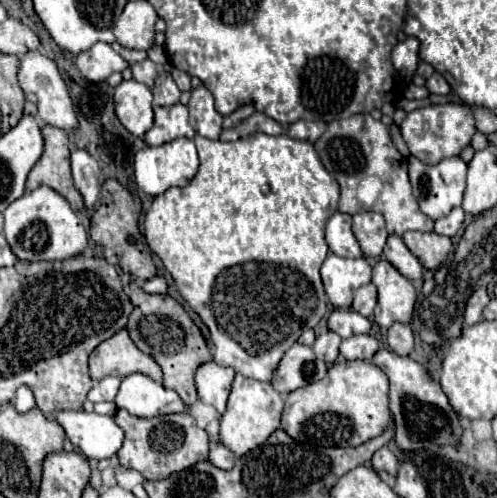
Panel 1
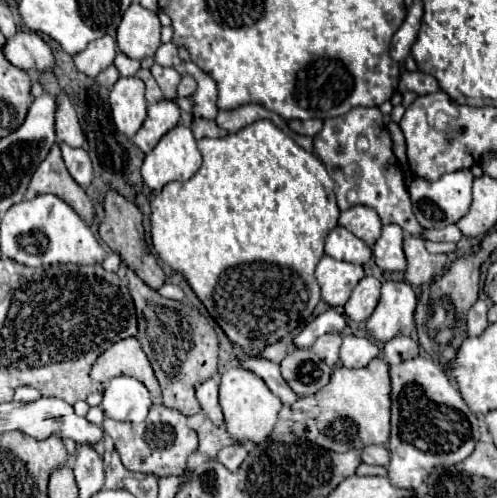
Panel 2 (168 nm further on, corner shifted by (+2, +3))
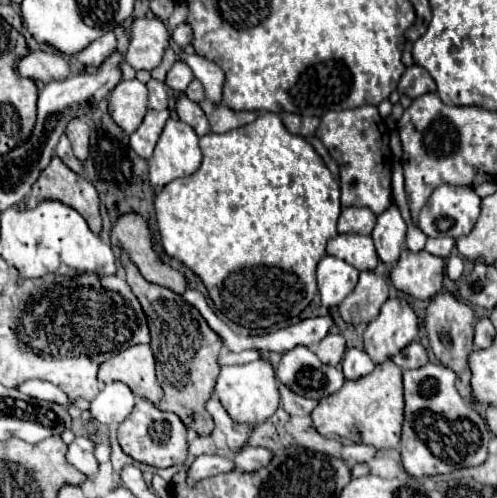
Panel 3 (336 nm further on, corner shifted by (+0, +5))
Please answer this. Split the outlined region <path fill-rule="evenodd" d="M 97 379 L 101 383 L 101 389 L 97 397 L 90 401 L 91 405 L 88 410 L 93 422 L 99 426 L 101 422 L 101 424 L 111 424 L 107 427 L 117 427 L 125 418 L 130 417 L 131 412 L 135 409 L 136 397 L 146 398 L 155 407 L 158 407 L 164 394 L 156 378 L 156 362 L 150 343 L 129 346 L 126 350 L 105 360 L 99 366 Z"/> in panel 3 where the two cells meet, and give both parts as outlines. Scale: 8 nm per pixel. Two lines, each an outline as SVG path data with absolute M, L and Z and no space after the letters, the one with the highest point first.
M150 343L129 346L105 360L97 374L101 384L124 382L136 397L146 398L159 406L164 392L156 378L156 362Z
M124 382L101 384L97 397L90 401L88 409L95 424L111 424L107 427L117 427L125 418L130 417L135 409L136 395L131 387Z

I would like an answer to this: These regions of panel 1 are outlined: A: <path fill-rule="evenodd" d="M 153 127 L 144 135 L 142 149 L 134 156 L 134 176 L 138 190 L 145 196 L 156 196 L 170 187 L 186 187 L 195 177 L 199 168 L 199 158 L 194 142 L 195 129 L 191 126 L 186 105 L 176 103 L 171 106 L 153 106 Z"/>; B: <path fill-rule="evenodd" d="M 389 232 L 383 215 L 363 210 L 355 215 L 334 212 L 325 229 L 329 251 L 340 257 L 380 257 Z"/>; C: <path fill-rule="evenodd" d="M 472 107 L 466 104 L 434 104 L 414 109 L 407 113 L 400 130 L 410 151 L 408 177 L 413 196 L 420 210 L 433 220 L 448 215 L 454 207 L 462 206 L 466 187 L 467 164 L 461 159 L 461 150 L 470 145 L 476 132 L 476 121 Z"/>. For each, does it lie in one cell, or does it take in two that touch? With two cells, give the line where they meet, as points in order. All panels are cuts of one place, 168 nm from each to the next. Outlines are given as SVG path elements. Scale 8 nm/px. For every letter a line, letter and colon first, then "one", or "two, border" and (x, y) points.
A: two, border (193, 140), (186, 136), (179, 136), (156, 145), (145, 144)
B: two, border (352, 215), (351, 230), (363, 255)
C: two, border (410, 156), (412, 155), (424, 162), (430, 163), (445, 157), (459, 156)

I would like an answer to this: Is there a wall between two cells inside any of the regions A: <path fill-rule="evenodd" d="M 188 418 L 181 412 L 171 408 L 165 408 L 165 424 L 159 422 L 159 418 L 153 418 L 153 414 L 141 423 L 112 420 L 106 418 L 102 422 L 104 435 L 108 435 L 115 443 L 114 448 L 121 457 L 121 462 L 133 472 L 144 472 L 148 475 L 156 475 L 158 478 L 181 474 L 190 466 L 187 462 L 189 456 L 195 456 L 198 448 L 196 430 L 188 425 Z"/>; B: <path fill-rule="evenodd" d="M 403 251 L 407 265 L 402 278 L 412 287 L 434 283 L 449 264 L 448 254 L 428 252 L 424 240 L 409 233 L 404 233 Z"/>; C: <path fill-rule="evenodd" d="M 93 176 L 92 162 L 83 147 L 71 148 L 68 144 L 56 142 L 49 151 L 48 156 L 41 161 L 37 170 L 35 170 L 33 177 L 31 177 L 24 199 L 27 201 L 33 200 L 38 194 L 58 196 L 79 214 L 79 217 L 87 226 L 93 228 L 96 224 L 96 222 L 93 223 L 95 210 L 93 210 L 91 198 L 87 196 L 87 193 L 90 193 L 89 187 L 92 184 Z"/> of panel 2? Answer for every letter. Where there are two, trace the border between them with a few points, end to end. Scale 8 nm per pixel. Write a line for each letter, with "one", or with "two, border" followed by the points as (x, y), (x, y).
A: one
B: one
C: two, border (58, 143), (66, 170), (78, 183), (88, 190)

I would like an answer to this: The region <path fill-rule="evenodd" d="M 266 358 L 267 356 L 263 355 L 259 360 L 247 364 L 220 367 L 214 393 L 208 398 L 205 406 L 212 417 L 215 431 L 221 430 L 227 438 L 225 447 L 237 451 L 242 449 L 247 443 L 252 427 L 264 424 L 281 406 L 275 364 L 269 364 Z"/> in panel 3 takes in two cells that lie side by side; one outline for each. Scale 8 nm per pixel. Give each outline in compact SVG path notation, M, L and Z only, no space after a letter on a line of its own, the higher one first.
M263 355L259 360L247 364L220 367L214 394L217 395L230 418L238 424L248 424L251 427L264 424L281 406L279 381L276 379L274 371L275 364L269 364L269 360L266 358L267 356Z
M214 393L208 398L205 406L214 422L215 431L221 430L225 434L225 438L227 438L227 443L224 443L224 446L237 451L242 449L247 443L252 427L248 424L234 422Z

